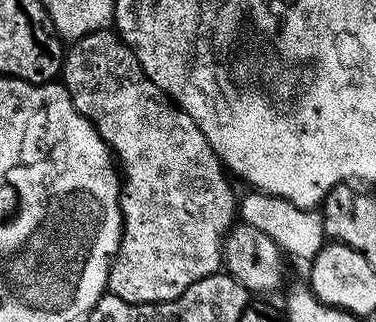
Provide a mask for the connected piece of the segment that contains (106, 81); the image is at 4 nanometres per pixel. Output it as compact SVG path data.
M108 28L95 30L93 34L87 34L75 39L67 47L64 55L62 85L68 89L68 95L74 104L74 108L78 108L78 112L82 116L86 116L91 120L94 128L102 136L105 144L107 144L108 149L112 151L122 175L120 183L120 211L124 217L124 231L120 237L118 252L113 257L112 264L108 268L107 293L133 304L169 302L178 296L182 296L182 292L186 292L186 288L190 288L190 284L198 284L198 280L217 273L221 269L224 257L224 238L228 235L228 231L232 229L238 218L238 194L232 191L232 186L228 183L229 175L226 173L220 157L214 152L214 148L210 148L210 144L206 140L206 136L202 136L198 124L194 124L191 116L186 111L180 109L175 102L169 100L162 92L162 88L158 88L158 84L154 84L154 80L150 80L146 76L146 72L142 72L142 68L138 64L132 49L122 41L119 34Z

